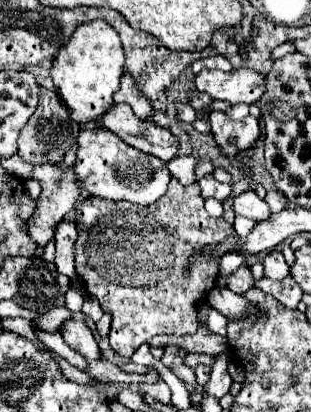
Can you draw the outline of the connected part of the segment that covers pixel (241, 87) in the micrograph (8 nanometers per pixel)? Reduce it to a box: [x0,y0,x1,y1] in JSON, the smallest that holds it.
[194,69,264,107]

